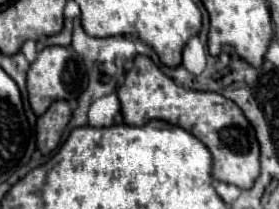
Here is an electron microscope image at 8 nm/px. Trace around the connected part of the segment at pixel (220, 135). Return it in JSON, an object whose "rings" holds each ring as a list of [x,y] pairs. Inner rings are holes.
{"rings":[[[136,56],[132,70],[126,74],[122,90],[118,88],[118,98],[122,98],[122,118],[130,126],[144,126],[150,120],[164,120],[176,124],[196,136],[212,154],[212,176],[214,180],[234,184],[238,188],[250,188],[260,174],[260,150],[252,126],[246,126],[242,110],[216,92],[188,90],[166,74],[148,58]]]}

